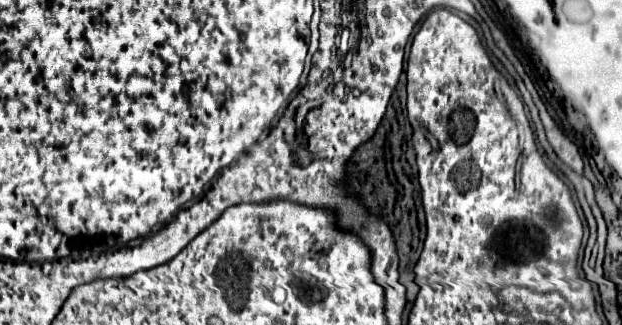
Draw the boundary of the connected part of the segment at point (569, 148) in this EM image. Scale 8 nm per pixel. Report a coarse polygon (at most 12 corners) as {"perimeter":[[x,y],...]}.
{"perimeter":[[539,107],[547,141],[557,157],[583,175],[583,159],[555,125],[545,107]]}

